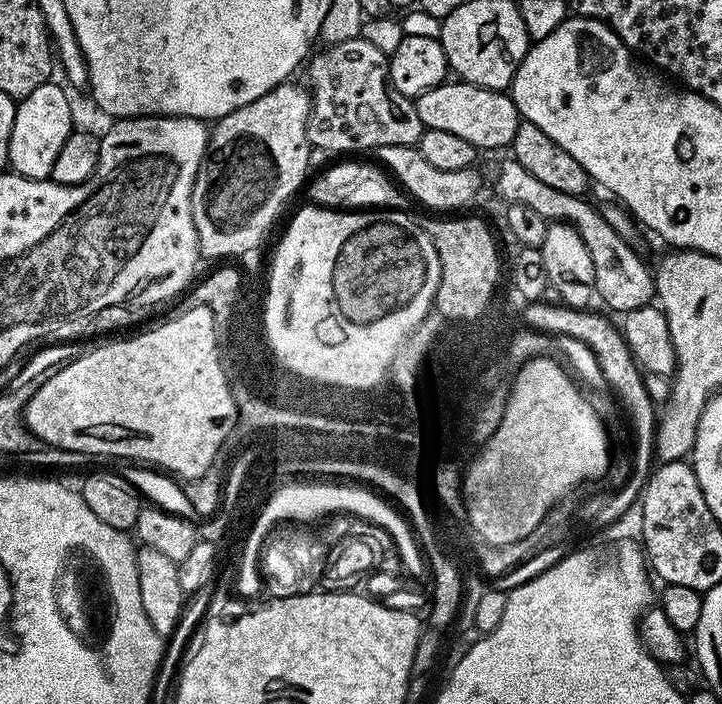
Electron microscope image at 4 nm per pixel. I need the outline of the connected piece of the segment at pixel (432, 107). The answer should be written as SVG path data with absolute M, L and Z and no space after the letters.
M455 83L439 84L426 90L421 96L415 97L418 118L422 118L425 128L458 134L458 138L466 138L466 142L470 142L478 150L507 149L522 122L520 111L512 101L511 95L494 88L483 88L477 84Z

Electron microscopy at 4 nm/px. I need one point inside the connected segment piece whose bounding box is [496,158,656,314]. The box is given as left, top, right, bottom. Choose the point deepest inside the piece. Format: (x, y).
(623, 281)

